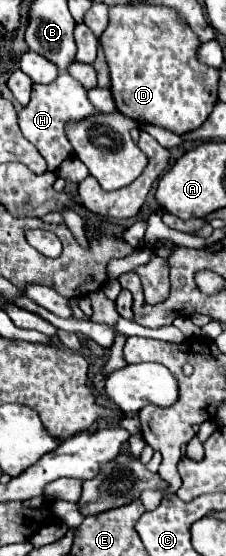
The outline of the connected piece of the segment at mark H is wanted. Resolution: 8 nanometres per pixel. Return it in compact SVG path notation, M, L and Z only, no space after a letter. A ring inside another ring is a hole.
M61 72L57 76L57 80L51 84L47 84L47 86L35 84L33 86L31 102L19 112L19 128L21 128L23 136L41 152L41 156L47 160L49 170L53 172L65 158L69 158L73 154L73 148L63 132L65 122L81 120L95 112L97 110L87 100L87 90L75 78L71 78L67 72Z

